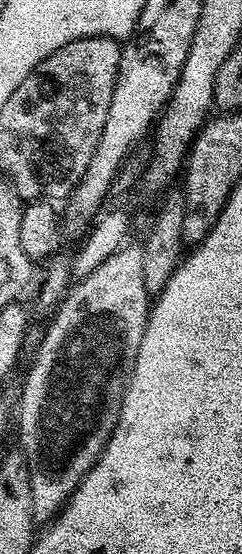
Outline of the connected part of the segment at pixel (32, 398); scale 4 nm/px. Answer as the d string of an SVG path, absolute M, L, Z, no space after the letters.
M121 247L117 252L111 254L106 261L88 274L82 281L75 283L66 292L57 305L53 313L54 321L46 328L46 333L42 336L42 341L38 344L38 353L34 356L34 361L30 364L30 369L26 372L26 381L22 384L22 397L18 400L18 412L16 408L16 424L18 420L18 440L22 452L28 462L30 472L30 485L32 486L32 510L34 511L35 521L49 522L61 512L71 494L78 489L79 482L86 476L88 470L98 461L102 451L106 449L106 444L110 440L110 435L118 425L118 415L122 409L122 396L126 393L126 385L130 379L130 370L134 367L134 359L138 356L138 347L142 341L142 335L146 329L146 319L150 316L150 306L152 303L151 295L144 286L144 258L142 257L141 247L129 248Z

